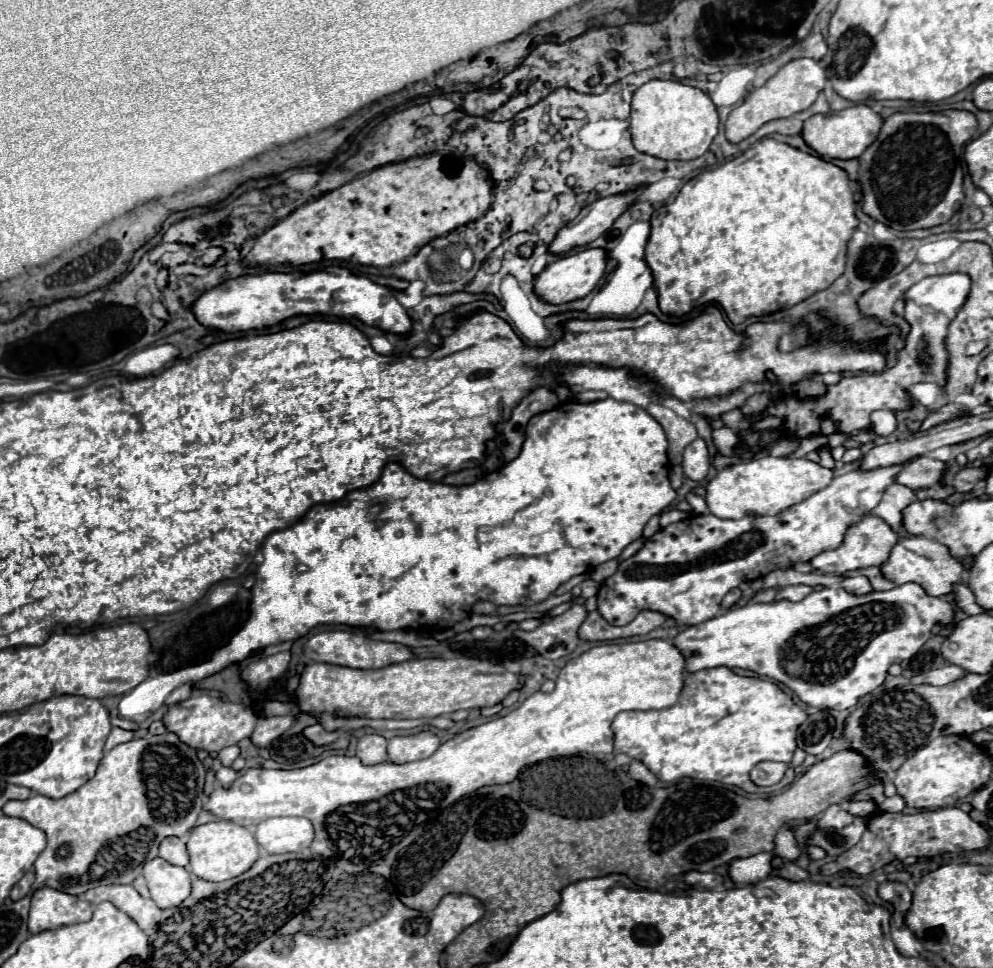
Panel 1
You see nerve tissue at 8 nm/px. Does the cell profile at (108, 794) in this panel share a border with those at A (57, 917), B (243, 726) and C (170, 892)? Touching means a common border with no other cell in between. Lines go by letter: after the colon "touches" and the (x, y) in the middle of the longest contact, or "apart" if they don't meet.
A: touches (60, 890)
B: touches (181, 740)
C: touches (147, 862)

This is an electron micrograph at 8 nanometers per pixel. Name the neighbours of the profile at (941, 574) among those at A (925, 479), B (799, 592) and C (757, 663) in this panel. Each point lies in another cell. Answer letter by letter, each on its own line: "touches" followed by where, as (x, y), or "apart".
A: apart
B: apart
C: touches (924, 589)

